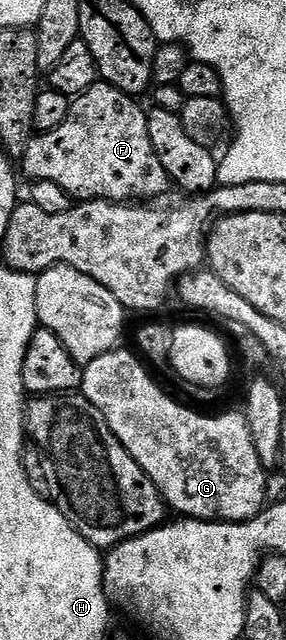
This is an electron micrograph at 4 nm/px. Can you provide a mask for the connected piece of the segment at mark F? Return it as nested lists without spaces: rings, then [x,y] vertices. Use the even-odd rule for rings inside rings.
[[[94,83],[92,89],[71,102],[64,125],[35,134],[31,139],[20,160],[20,167],[26,170],[27,180],[56,181],[56,185],[67,191],[74,201],[106,199],[109,203],[128,203],[154,201],[165,196],[165,191],[171,190],[172,184],[164,165],[160,165],[160,157],[156,157],[156,149],[152,149],[152,137],[148,137],[147,112],[144,107],[142,111],[138,103],[141,102],[135,96],[125,95],[110,83]]]

